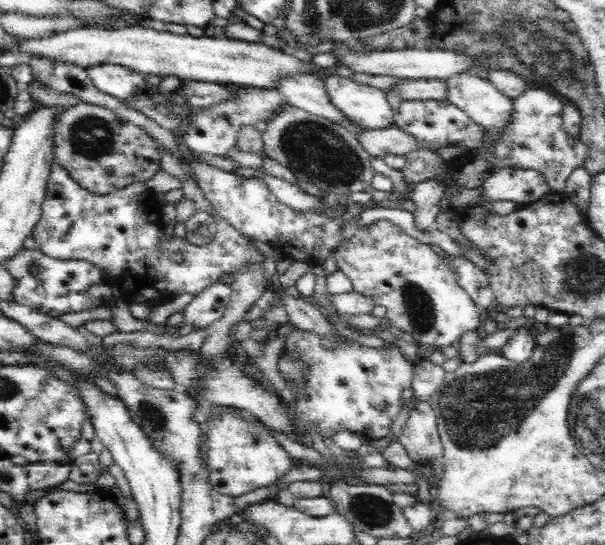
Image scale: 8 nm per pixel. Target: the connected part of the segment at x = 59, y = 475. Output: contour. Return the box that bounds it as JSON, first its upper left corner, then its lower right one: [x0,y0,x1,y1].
[23,463,70,490]

